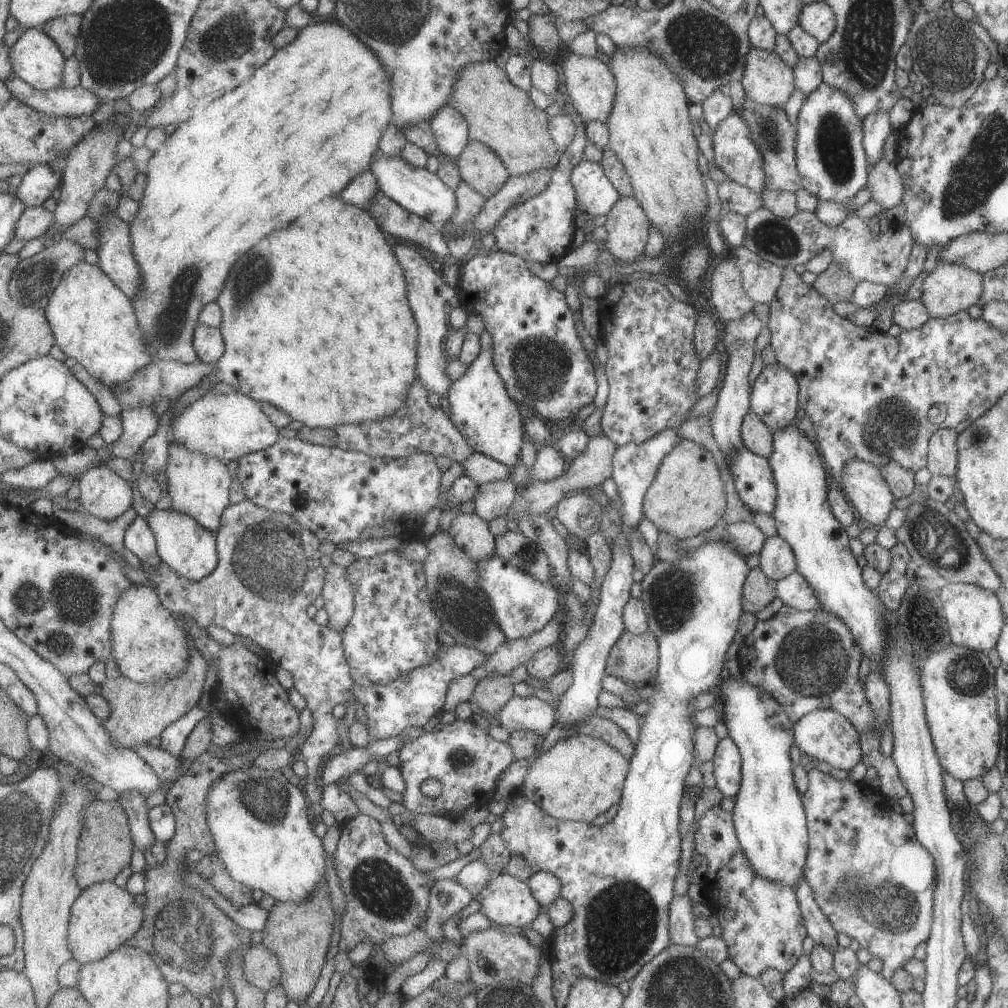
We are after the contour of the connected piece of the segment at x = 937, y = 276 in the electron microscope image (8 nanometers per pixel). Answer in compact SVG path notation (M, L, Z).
M939 263L927 275L923 276L921 296L918 300L924 304L931 319L946 317L959 311L965 311L973 304L980 304L982 293L982 275L963 265Z

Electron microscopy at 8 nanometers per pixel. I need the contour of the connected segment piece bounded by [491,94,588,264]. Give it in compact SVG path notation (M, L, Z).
M567 94L563 96L565 100L563 112L568 115L575 127L573 140L559 152L557 166L552 172L549 184L524 203L511 206L491 230L500 251L520 256L526 262L556 263L570 249L576 229L574 224L576 194L570 183L570 174L571 169L582 160L582 150L588 140L584 129L586 122L579 116L576 108L570 105Z

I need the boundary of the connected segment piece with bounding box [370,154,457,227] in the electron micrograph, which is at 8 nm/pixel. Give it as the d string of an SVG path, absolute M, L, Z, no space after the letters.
M379 154L373 159L370 170L375 174L381 191L409 212L426 218L432 225L438 227L445 224L455 214L457 204L454 190L425 167L417 168L402 156L388 157Z

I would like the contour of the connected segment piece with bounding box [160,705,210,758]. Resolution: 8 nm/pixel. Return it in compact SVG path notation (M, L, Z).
M199 705L195 706L192 711L189 711L185 716L182 716L177 722L170 724L161 736L161 746L176 757L183 756L184 748L193 732L193 729L204 718L210 716L210 713L205 712Z

